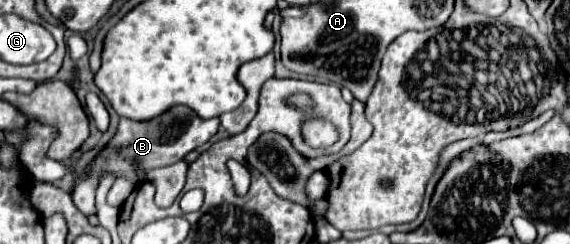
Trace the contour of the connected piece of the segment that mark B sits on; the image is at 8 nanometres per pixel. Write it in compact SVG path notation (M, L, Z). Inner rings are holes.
M171 106L163 114L145 120L145 122L135 122L129 118L121 118L115 136L107 142L107 146L97 154L97 158L91 162L89 170L83 172L73 186L73 204L83 212L83 214L93 214L95 212L95 190L99 182L107 176L113 174L115 178L133 178L133 184L141 182L137 172L149 172L153 168L169 166L179 162L187 152L203 146L219 128L219 118L209 118L203 120L199 118L193 110L187 110L187 106Z

